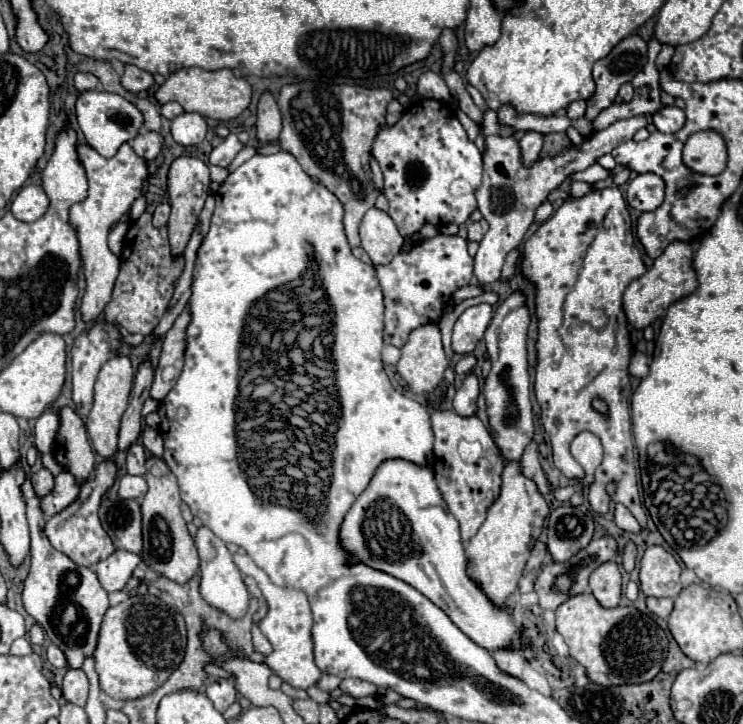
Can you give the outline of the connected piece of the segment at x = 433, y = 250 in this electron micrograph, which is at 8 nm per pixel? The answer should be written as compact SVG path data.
M438 234L419 242L410 252L394 256L390 264L376 266L376 276L382 286L386 304L384 342L402 348L414 328L438 322L452 294L458 288L470 284L472 256L468 254L466 240L462 236Z

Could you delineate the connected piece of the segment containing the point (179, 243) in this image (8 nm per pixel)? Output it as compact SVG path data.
M180 156L172 162L168 170L168 198L172 206L172 214L168 220L168 234L170 234L170 246L172 254L182 254L186 248L186 242L190 240L190 234L198 222L198 214L204 206L204 200L210 190L210 172L208 166L194 156Z

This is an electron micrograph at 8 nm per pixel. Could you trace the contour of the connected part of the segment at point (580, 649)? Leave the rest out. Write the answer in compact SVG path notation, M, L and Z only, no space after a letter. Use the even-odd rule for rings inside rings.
M592 594L568 598L556 610L556 628L568 644L568 654L586 668L592 682L600 686L642 684L652 680L666 660L668 638L664 630L634 606L602 608Z

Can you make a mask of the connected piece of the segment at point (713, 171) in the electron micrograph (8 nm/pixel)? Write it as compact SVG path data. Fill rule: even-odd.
M716 132L692 134L684 146L684 162L688 168L716 176L726 168L726 144Z

